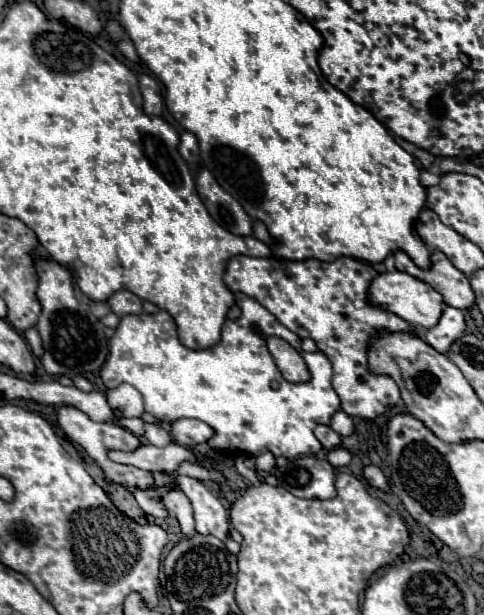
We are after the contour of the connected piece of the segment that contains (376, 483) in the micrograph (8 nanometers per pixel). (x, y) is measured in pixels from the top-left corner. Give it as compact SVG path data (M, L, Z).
M376 465L364 467L364 479L366 479L372 487L378 487L378 489L386 489L386 487L388 487L388 481L386 481L384 473L382 473L380 467L376 467Z

